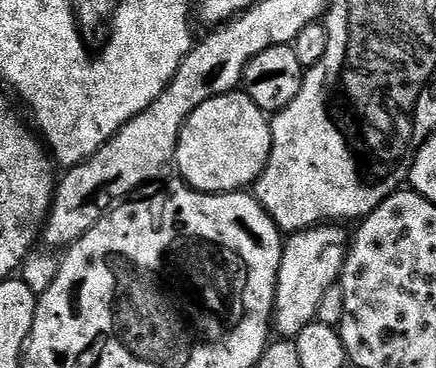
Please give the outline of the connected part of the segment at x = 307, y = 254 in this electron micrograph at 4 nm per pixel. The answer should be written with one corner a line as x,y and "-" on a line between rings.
320,225
307,231
296,231
283,244
281,269
275,290
273,327
284,339
294,340
305,325
316,322
317,305
325,297
325,289
336,286
347,259
349,235
339,225

